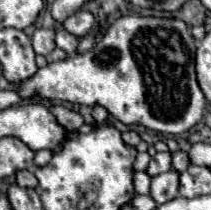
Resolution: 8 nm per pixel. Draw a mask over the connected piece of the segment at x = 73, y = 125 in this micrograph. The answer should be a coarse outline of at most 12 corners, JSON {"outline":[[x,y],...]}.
{"outline":[[51,105],[53,113],[63,129],[79,129],[85,123],[77,111]]}

